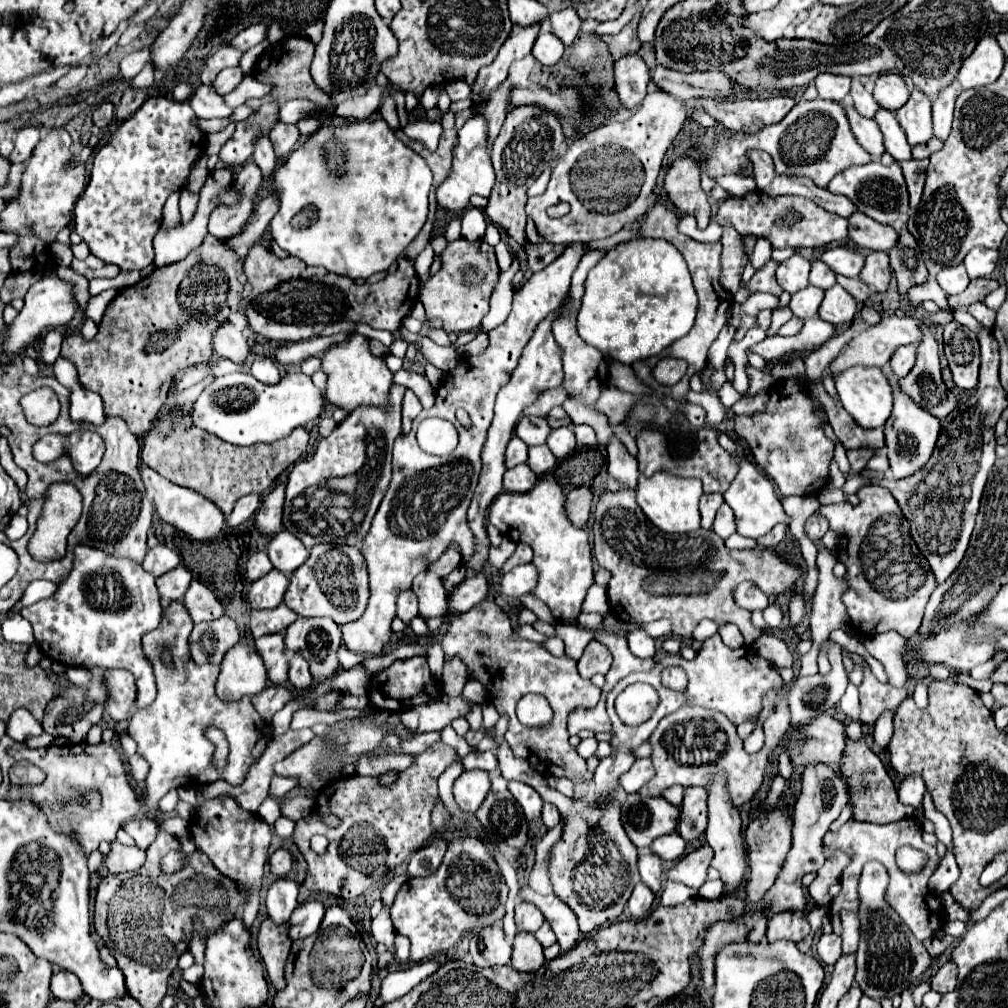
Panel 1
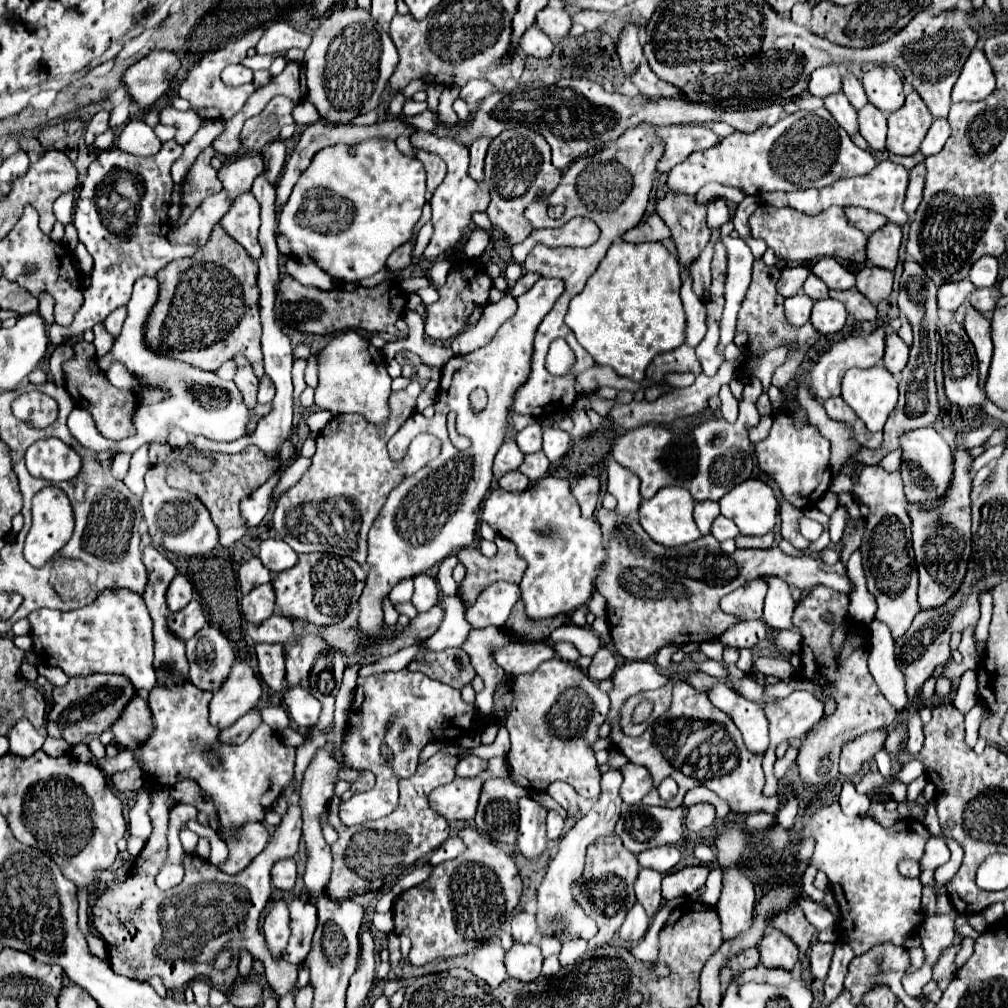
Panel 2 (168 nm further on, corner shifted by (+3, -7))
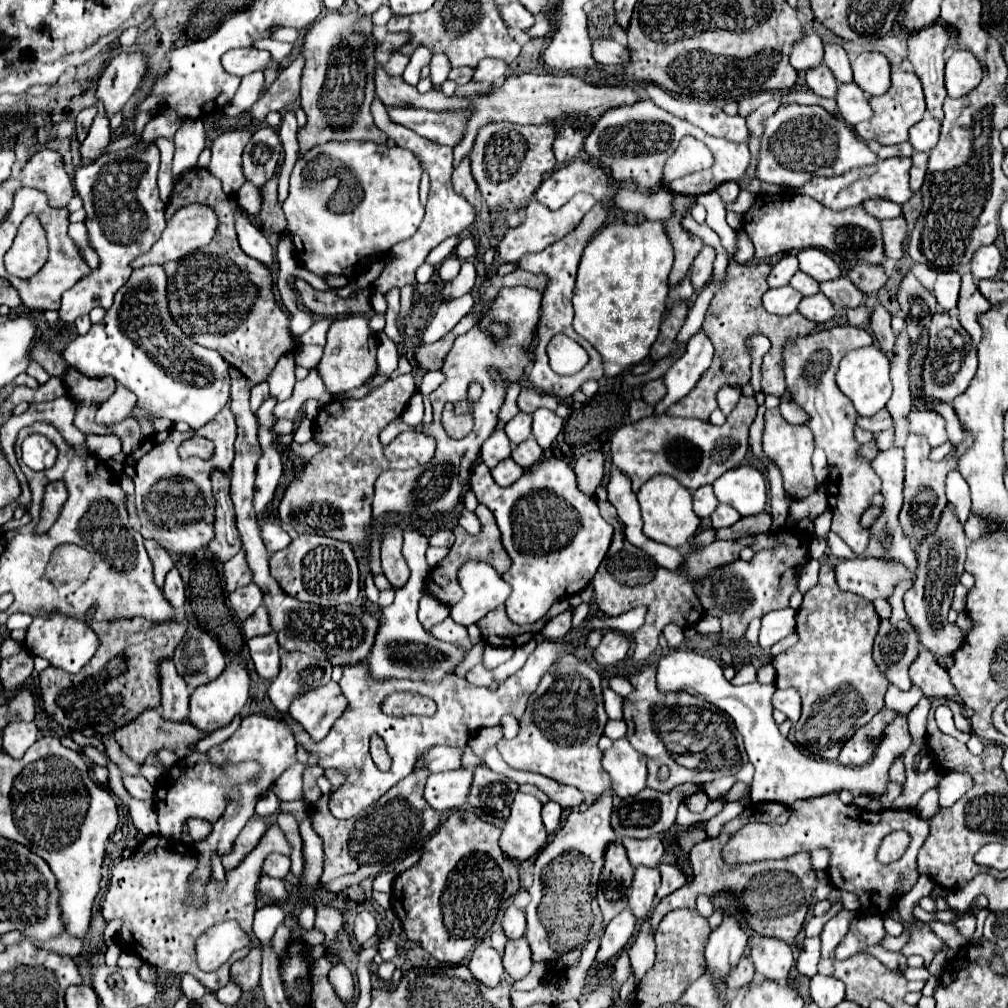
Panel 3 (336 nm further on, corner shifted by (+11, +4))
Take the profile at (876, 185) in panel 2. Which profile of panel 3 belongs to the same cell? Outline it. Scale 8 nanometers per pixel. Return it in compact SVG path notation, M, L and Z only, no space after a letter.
M892 157L892 159L878 161L872 167L852 169L852 171L838 175L838 177L812 177L808 183L804 183L798 189L792 189L788 185L780 185L780 189L782 191L794 191L798 195L808 195L808 197L820 201L822 205L826 205L830 209L844 209L844 207L860 205L864 199L888 199L888 201L894 201L898 205L904 205L912 197L912 191L908 187L910 165L912 165L910 159Z

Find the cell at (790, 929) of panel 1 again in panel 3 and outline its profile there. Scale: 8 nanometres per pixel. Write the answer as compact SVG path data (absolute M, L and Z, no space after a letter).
M760 937L760 941L752 945L750 959L756 967L756 973L760 973L764 979L772 979L780 983L788 979L790 967L794 963L790 945L772 937Z

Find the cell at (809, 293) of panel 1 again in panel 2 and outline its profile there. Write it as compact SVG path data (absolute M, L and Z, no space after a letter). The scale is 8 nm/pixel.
M802 292L796 294L796 296L790 296L790 298L784 302L786 320L788 320L792 326L804 326L804 324L810 320L812 304L814 304L814 300L808 298L808 296L802 294Z

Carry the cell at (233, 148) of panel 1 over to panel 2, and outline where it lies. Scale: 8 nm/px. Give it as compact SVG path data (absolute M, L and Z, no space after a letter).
M284 96L272 98L262 114L250 118L244 124L244 130L240 134L242 146L246 150L262 150L266 144L276 140L284 124L288 122L294 124L294 120L290 118L294 106L296 104L290 98L284 98Z

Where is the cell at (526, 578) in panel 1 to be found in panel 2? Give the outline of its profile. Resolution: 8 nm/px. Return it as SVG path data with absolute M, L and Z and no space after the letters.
M492 582L478 594L476 604L466 610L466 620L472 628L500 628L508 620L518 600L520 586L512 582Z

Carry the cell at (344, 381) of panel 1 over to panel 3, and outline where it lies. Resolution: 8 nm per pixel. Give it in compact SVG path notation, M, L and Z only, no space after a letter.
M342 317L336 319L328 329L328 341L324 347L324 357L318 363L318 373L332 395L342 395L350 389L362 387L370 377L376 375L376 347L378 337L368 327L368 317Z

